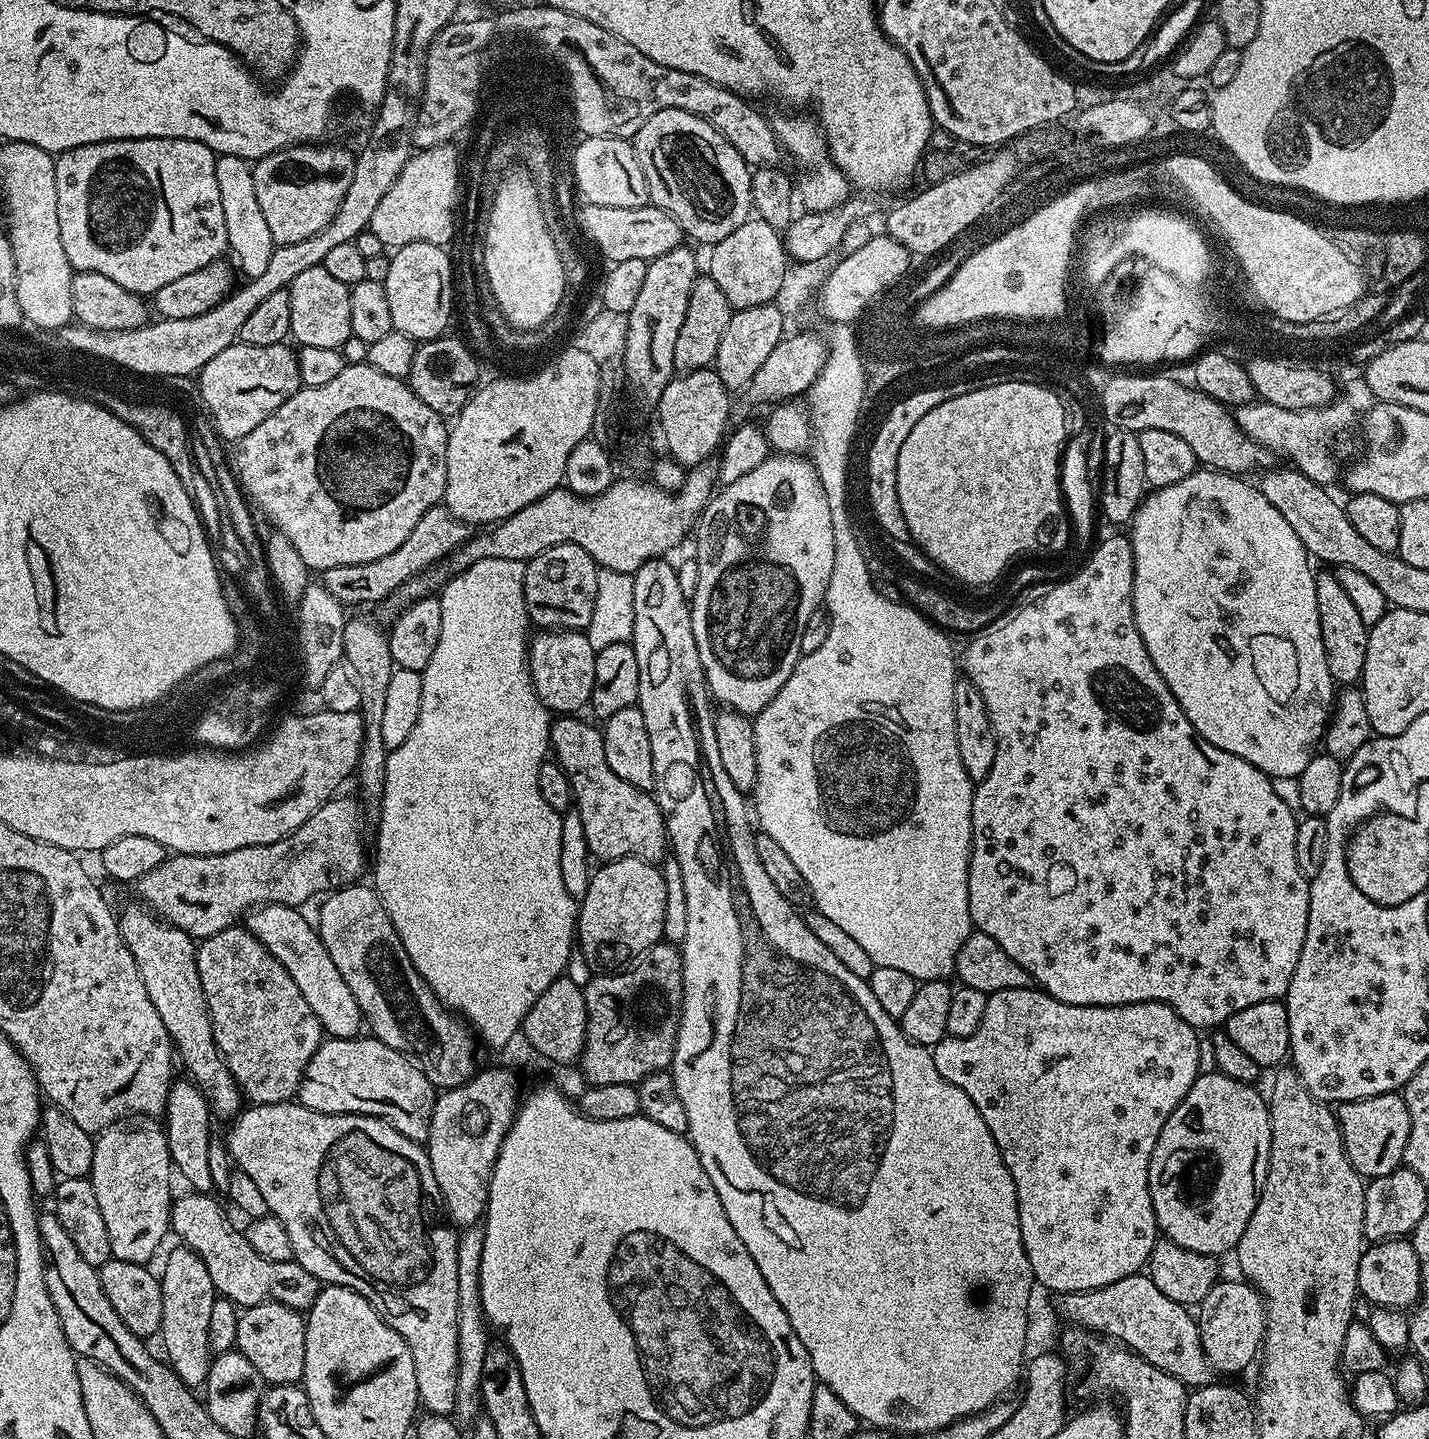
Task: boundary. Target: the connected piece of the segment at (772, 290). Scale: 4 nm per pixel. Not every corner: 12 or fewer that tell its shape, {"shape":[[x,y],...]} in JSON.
{"shape":[[750,218],[711,245],[733,309],[773,303],[789,270],[781,233]]}

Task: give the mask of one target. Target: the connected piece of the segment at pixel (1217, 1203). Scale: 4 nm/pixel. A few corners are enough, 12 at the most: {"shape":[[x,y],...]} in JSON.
{"shape":[[1208,1070],[1148,1167],[1163,1239],[1220,1258],[1260,1201],[1268,1101]]}

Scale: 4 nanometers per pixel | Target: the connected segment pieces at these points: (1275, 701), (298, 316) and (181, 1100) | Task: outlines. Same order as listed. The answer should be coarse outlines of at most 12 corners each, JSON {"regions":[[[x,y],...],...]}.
{"regions":[[[1197,470],[1130,521],[1134,622],[1206,742],[1298,778],[1334,708],[1313,561]],[[323,266],[287,287],[290,336],[345,347],[350,288]],[[173,1079],[162,1127],[175,1171],[211,1193],[213,1113],[191,1079]]]}

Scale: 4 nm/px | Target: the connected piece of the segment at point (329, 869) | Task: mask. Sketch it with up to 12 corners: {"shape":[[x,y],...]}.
{"shape":[[363,807],[278,842],[169,855],[139,899],[188,936],[359,879]]}

